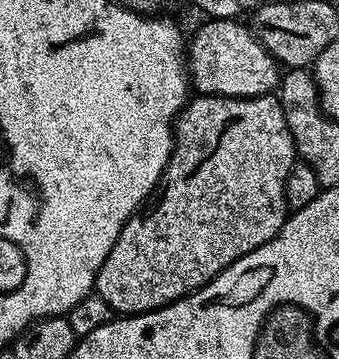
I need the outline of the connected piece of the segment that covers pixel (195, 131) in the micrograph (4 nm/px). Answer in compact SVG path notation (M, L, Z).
M196 96L185 105L184 109L176 116L174 123L174 141L172 155L164 175L160 177L160 185L156 187L151 198L144 203L142 209L130 216L118 236L114 240L114 248L110 256L102 264L96 274L94 292L110 304L110 308L117 315L144 314L148 310L156 310L160 306L169 306L179 298L185 298L195 290L201 290L210 280L214 280L232 262L238 261L242 256L254 252L262 244L271 240L282 228L285 218L290 211L284 193L286 192L286 176L290 176L292 163L297 161L296 145L290 136L290 128L286 124L286 116L280 107L280 99L276 96L261 96L259 98L218 98L215 96Z

